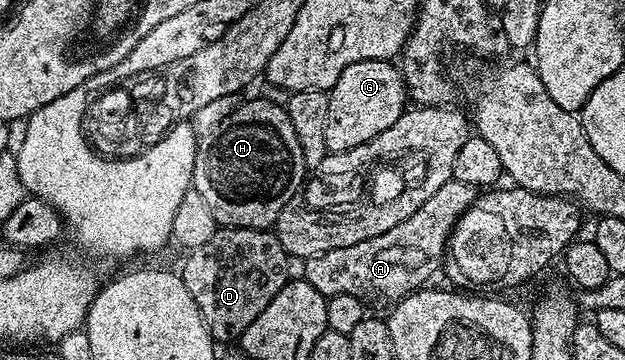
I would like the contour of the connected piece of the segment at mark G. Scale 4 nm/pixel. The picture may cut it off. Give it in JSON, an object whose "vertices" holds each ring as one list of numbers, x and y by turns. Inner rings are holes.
{"vertices":[[367,59,342,69,338,81,328,92,326,145,329,152,354,149,370,142,378,137,378,133,390,129,390,125,394,125,394,121,404,115,409,103,404,75,395,62,387,59]]}

